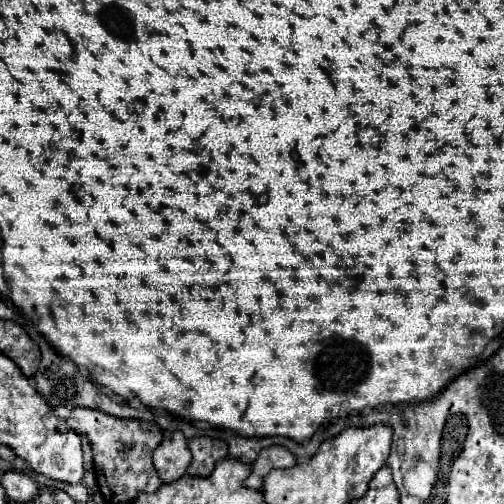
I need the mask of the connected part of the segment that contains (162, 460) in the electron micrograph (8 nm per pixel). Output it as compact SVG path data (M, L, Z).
M174 430L164 436L164 440L154 450L154 468L162 482L174 482L186 474L186 468L192 460L186 446L186 438L180 430Z

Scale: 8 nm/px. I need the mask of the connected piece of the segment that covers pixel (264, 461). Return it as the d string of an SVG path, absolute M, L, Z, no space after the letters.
M270 446L264 448L254 466L252 466L252 474L246 478L246 486L248 488L262 488L264 476L272 470L272 468L292 468L296 464L296 456L292 452L288 452L284 446Z

